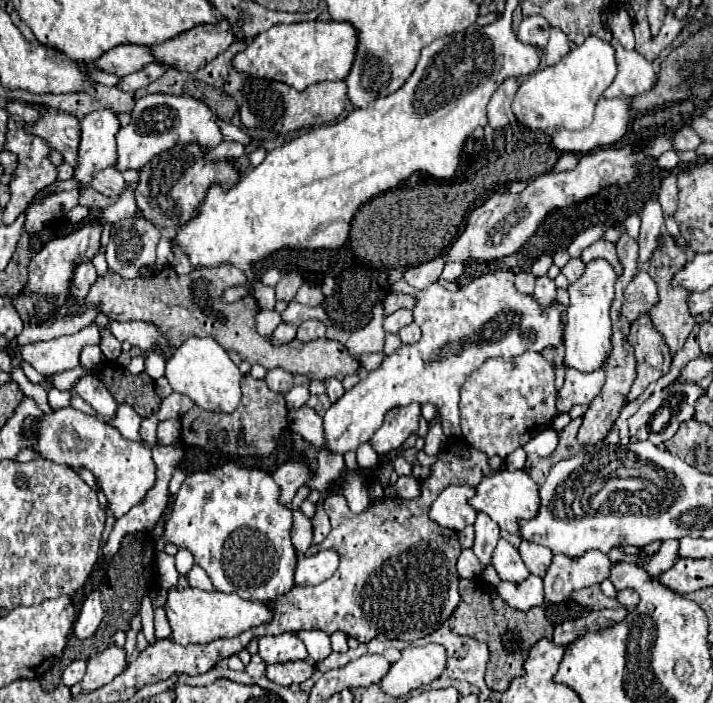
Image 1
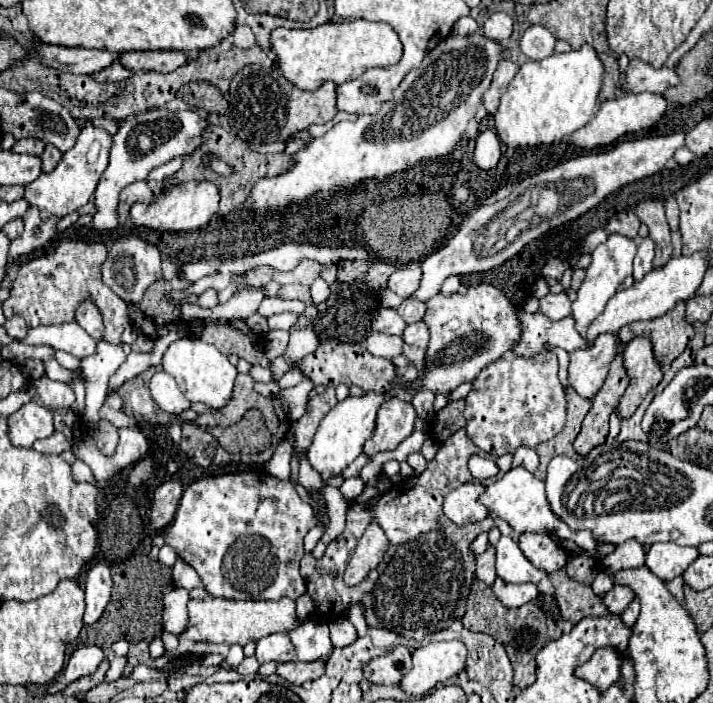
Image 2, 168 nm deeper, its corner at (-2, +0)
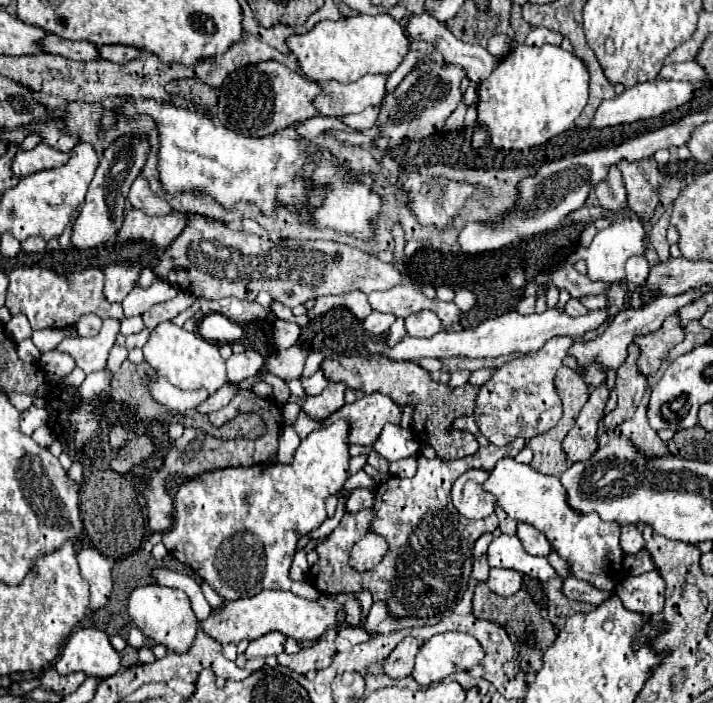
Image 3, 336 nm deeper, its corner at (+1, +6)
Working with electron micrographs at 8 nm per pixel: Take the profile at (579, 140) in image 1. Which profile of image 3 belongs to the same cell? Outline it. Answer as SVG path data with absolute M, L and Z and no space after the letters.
M654 80L654 82L638 82L632 88L626 88L620 96L612 100L604 100L594 116L592 126L594 128L606 128L606 126L616 126L616 124L630 124L646 118L656 118L664 112L670 112L694 96L694 84L690 82L676 82L676 80Z

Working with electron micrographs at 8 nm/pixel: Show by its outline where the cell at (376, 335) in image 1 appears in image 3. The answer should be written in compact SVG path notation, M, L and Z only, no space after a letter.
M396 318L396 322L388 332L386 344L396 344L396 340L402 340L402 338L404 338L404 318Z

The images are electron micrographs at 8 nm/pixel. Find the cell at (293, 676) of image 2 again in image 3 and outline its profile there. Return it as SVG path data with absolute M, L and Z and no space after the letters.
M330 629L322 636L320 642L316 642L310 648L302 648L298 654L278 654L278 664L298 672L298 674L306 674L310 670L322 670L326 666L330 666L334 654L336 654L336 646L334 640L337 636L336 630Z

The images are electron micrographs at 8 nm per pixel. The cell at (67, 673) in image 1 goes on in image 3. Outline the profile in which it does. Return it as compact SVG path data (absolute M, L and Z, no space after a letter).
M80 628L70 634L54 668L58 674L82 672L100 680L122 670L118 652L108 642L108 636L96 628Z

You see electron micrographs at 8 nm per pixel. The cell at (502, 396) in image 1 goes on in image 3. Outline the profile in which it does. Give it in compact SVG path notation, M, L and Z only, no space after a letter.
M570 336L550 338L536 354L526 354L504 364L486 384L480 386L474 416L480 432L492 444L506 446L518 436L530 440L532 436L556 426L562 416L562 404L554 388L554 374L562 366L572 342Z

